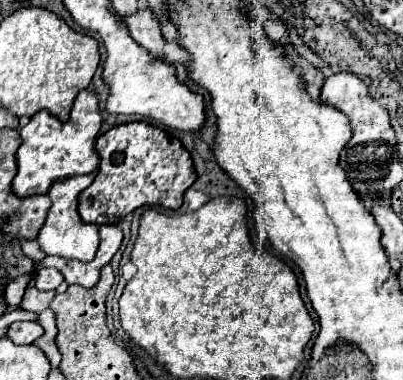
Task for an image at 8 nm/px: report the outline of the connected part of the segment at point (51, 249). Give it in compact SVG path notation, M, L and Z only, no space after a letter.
M95 173L91 175L79 175L79 177L69 177L63 181L55 181L55 185L51 185L49 189L49 197L53 201L47 221L43 225L43 229L39 231L37 243L41 245L41 249L47 255L59 255L59 257L67 257L67 259L77 259L77 261L93 261L97 247L99 247L99 227L97 225L89 225L83 223L77 211L77 197L83 189L87 189L93 183Z

